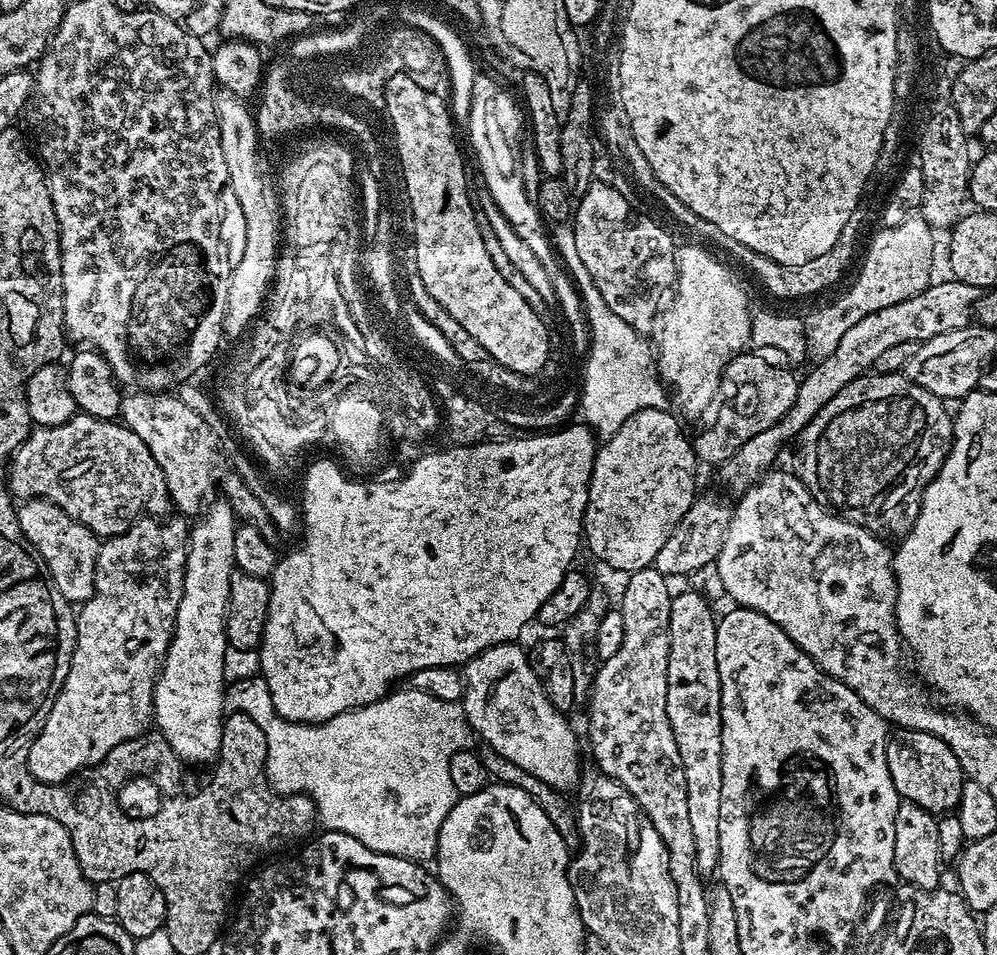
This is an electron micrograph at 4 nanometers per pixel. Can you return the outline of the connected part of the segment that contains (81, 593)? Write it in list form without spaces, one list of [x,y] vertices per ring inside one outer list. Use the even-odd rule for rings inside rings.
[[[25,500],[19,505],[16,513],[16,520],[22,526],[22,534],[29,543],[36,547],[37,554],[41,556],[48,567],[48,575],[52,578],[52,583],[56,589],[64,595],[73,605],[79,606],[96,593],[96,559],[100,553],[102,543],[101,537],[96,536],[82,522],[70,518],[66,510],[59,508],[54,502],[49,500]]]

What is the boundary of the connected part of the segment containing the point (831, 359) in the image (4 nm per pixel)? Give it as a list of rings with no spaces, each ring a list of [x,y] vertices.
[[[945,278],[941,284],[932,282],[913,297],[868,314],[850,327],[842,336],[837,349],[824,359],[817,359],[813,368],[802,376],[796,385],[794,402],[782,419],[766,430],[752,432],[748,441],[725,464],[719,465],[718,472],[725,490],[744,492],[764,471],[767,473],[773,467],[771,464],[775,462],[776,455],[799,437],[800,431],[814,419],[818,410],[822,410],[822,406],[826,406],[826,402],[830,402],[830,398],[834,398],[838,390],[865,375],[875,365],[878,354],[883,354],[888,347],[898,346],[898,342],[929,340],[934,338],[934,334],[946,334],[946,330],[965,328],[973,323],[976,301],[981,295],[981,289],[966,286],[966,282],[961,280]]]

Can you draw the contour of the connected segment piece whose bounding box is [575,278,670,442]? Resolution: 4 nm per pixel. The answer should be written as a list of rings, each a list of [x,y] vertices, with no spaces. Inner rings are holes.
[[[580,278],[575,281],[576,291],[583,294],[582,308],[586,313],[587,327],[590,329],[590,347],[587,349],[586,363],[582,368],[582,391],[579,393],[578,404],[584,411],[583,423],[592,429],[597,441],[607,442],[618,434],[618,430],[622,430],[622,422],[638,414],[638,410],[650,412],[667,409],[670,404],[670,393],[656,370],[653,345],[649,341],[647,344],[644,341],[647,339],[641,333],[626,326],[626,322],[622,322],[622,318],[618,318],[618,314],[614,314],[614,310],[610,310],[606,302],[602,302],[602,294],[589,288],[587,279]]]

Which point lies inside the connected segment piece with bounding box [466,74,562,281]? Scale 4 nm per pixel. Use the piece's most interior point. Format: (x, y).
(494, 118)

